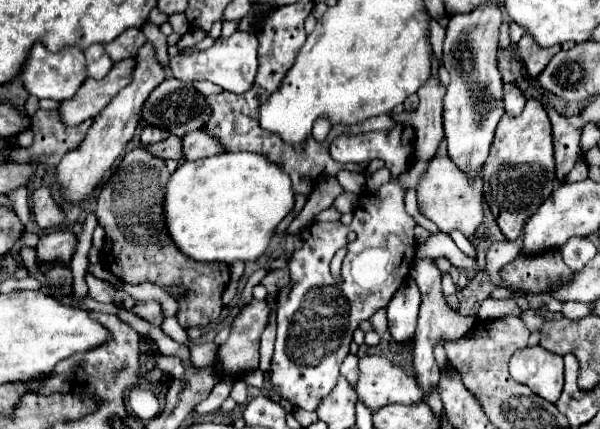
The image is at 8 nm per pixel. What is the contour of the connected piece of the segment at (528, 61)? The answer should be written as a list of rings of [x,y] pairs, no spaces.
[[[526,34],[520,38],[520,42],[516,46],[518,46],[518,56],[522,58],[522,62],[524,62],[526,72],[528,72],[530,78],[536,78],[544,70],[544,66],[550,62],[550,58],[556,52],[560,52],[560,46],[558,44],[552,46],[552,48],[538,48],[532,42],[532,38],[526,36]]]

